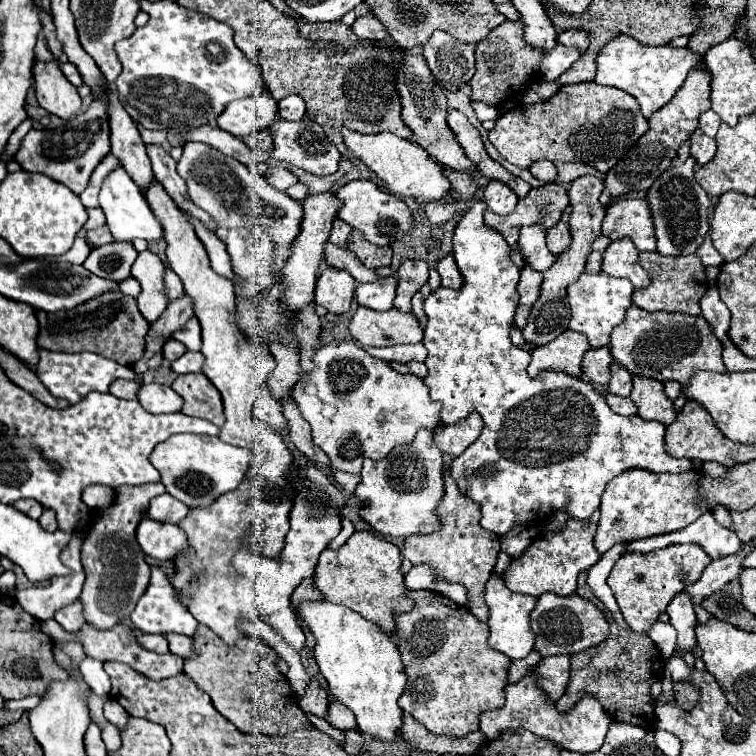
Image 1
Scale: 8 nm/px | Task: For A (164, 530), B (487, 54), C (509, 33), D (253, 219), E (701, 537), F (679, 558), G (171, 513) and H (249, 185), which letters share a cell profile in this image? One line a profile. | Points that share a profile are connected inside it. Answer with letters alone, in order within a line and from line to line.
A
B C
D H
E
F
G

